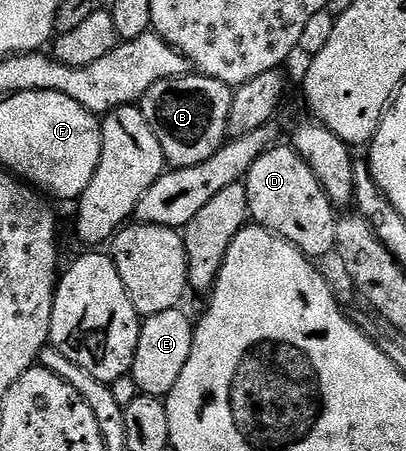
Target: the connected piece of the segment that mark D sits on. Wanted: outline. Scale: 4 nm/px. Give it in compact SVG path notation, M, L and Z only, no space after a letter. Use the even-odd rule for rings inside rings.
M293 147L266 148L251 166L243 183L247 190L249 215L256 227L274 232L310 258L325 256L328 252L330 255L336 249L338 209L327 198L311 166L303 162Z

